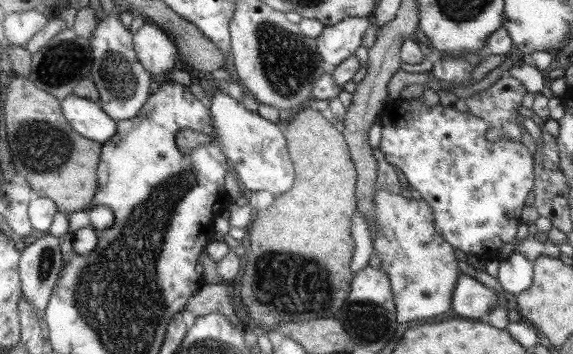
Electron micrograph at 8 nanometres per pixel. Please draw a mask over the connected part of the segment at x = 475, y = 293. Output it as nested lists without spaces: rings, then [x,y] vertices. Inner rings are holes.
[[[458,274],[457,286],[454,286],[452,315],[483,320],[490,310],[503,305],[501,294],[468,274]]]

